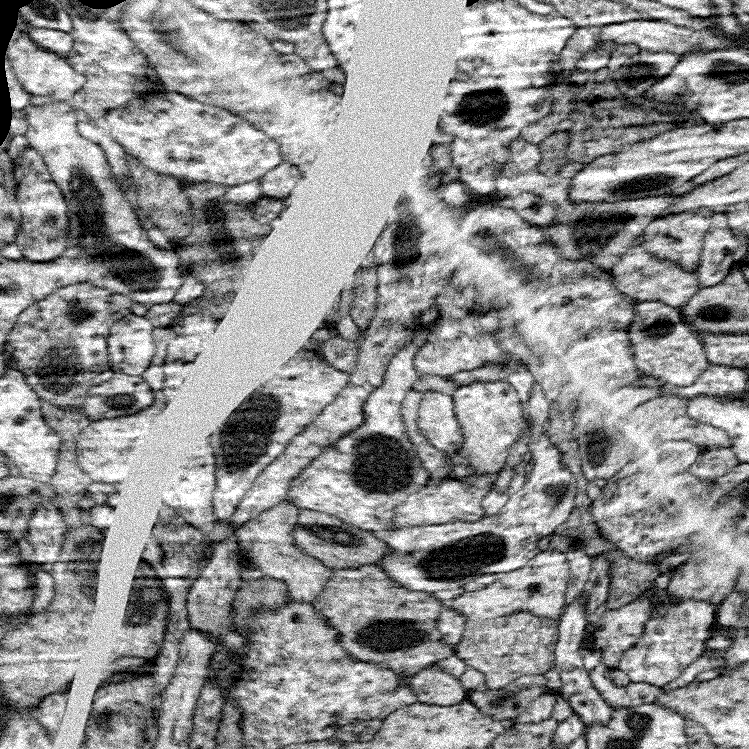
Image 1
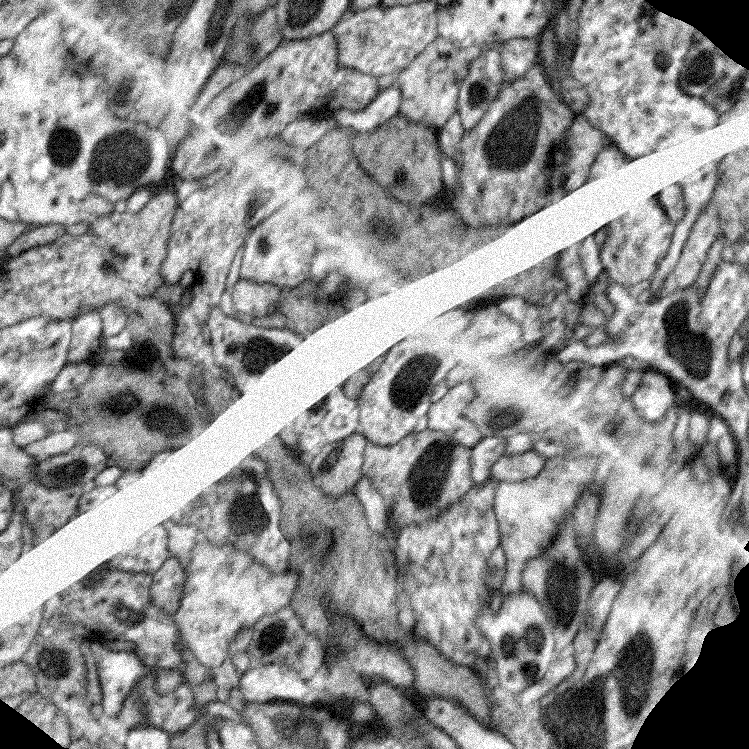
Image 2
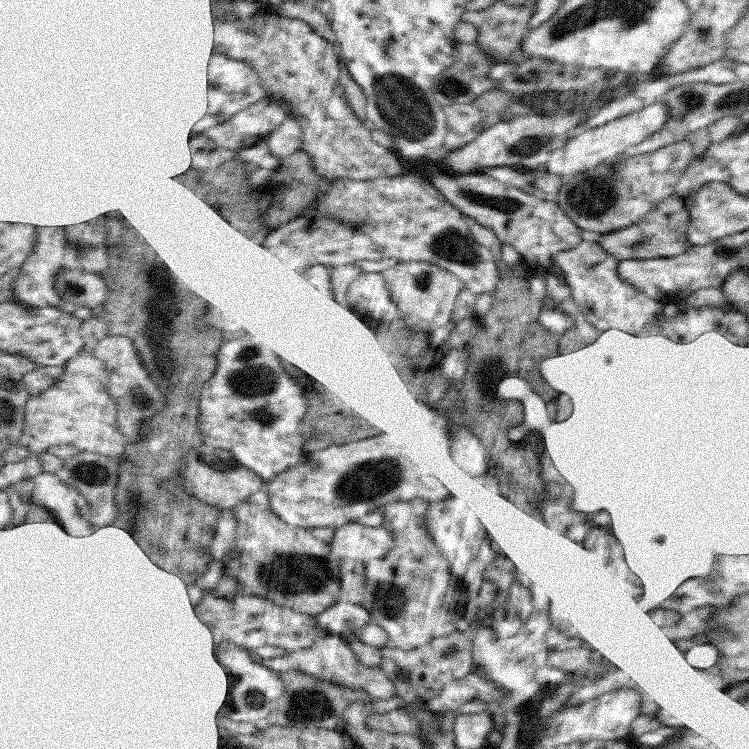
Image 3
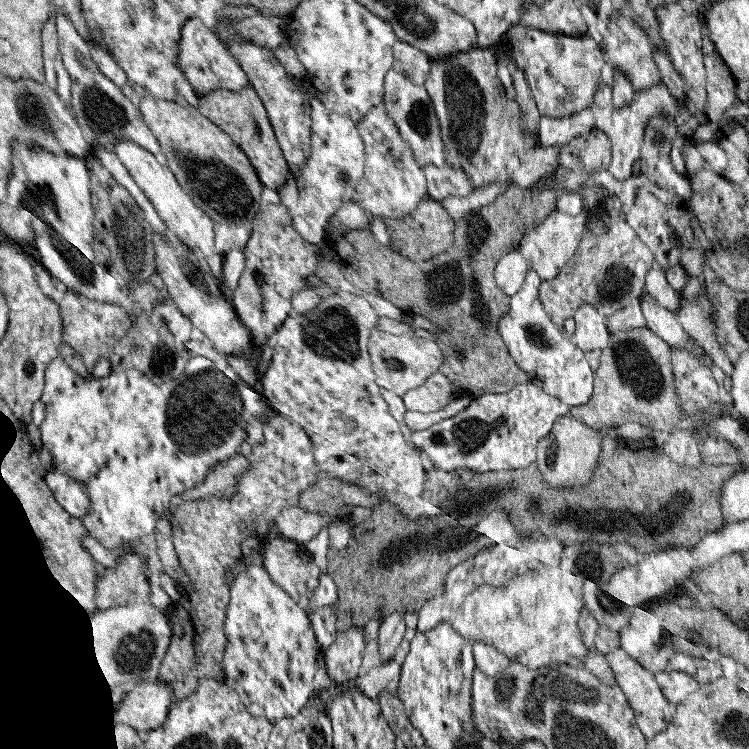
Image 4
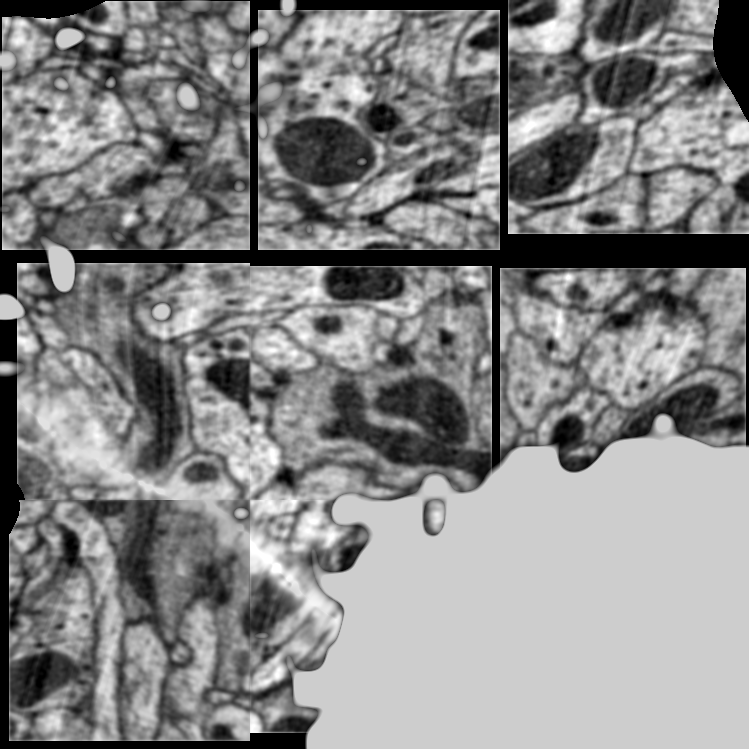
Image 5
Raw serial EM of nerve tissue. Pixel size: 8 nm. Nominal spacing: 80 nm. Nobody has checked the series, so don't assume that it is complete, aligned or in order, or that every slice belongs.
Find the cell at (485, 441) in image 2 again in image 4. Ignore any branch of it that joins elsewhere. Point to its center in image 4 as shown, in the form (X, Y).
(663, 321)

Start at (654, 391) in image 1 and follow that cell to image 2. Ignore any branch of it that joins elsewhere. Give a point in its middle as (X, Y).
(387, 102)

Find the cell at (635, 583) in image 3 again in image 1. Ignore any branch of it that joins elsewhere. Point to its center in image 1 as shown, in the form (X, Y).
(672, 638)

